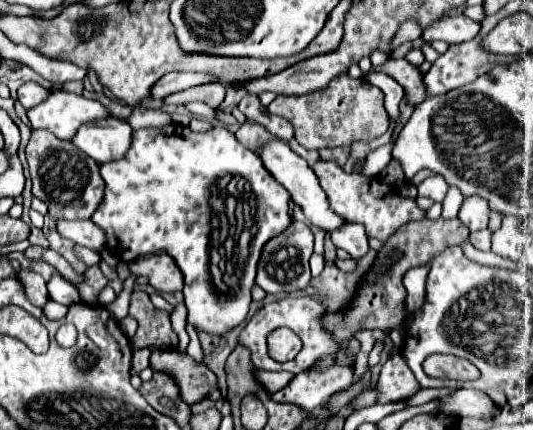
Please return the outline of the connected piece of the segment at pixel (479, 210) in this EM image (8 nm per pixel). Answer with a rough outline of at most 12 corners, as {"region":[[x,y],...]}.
{"region":[[480,197],[462,203],[458,219],[470,231],[488,227],[488,203]]}

